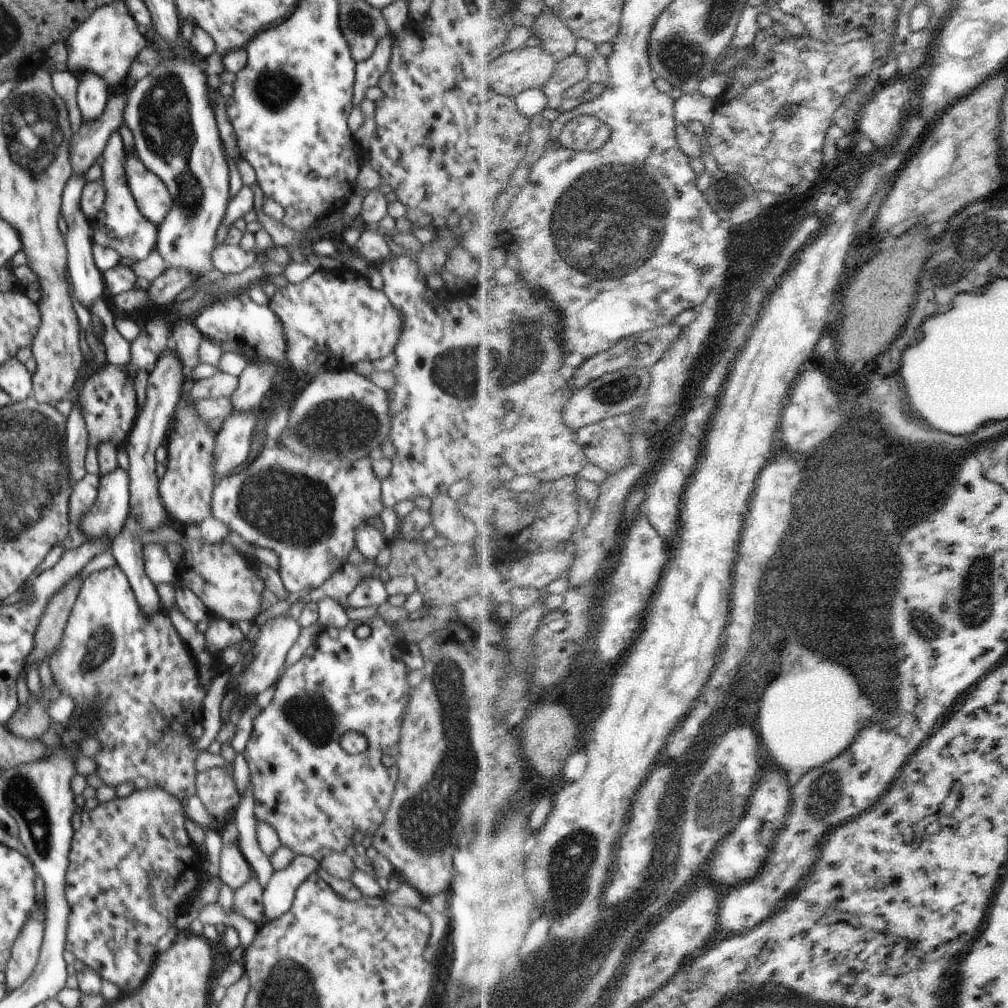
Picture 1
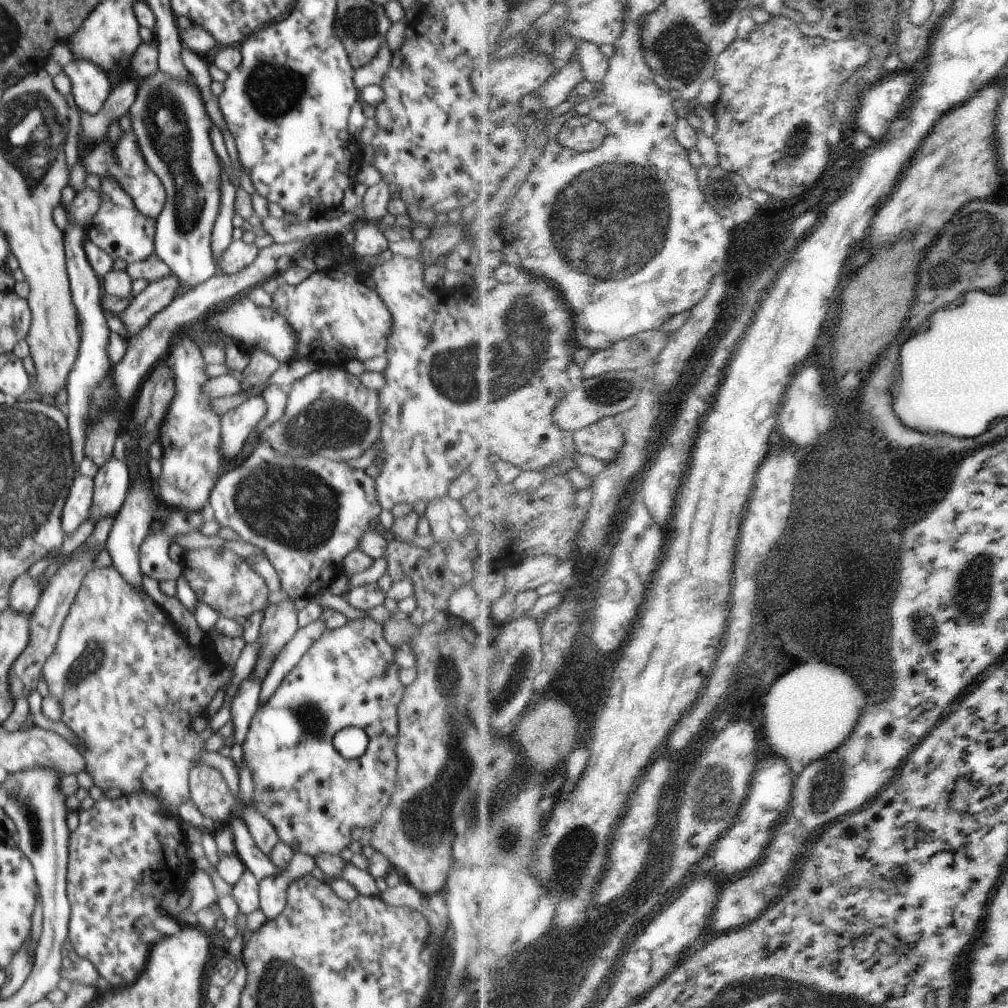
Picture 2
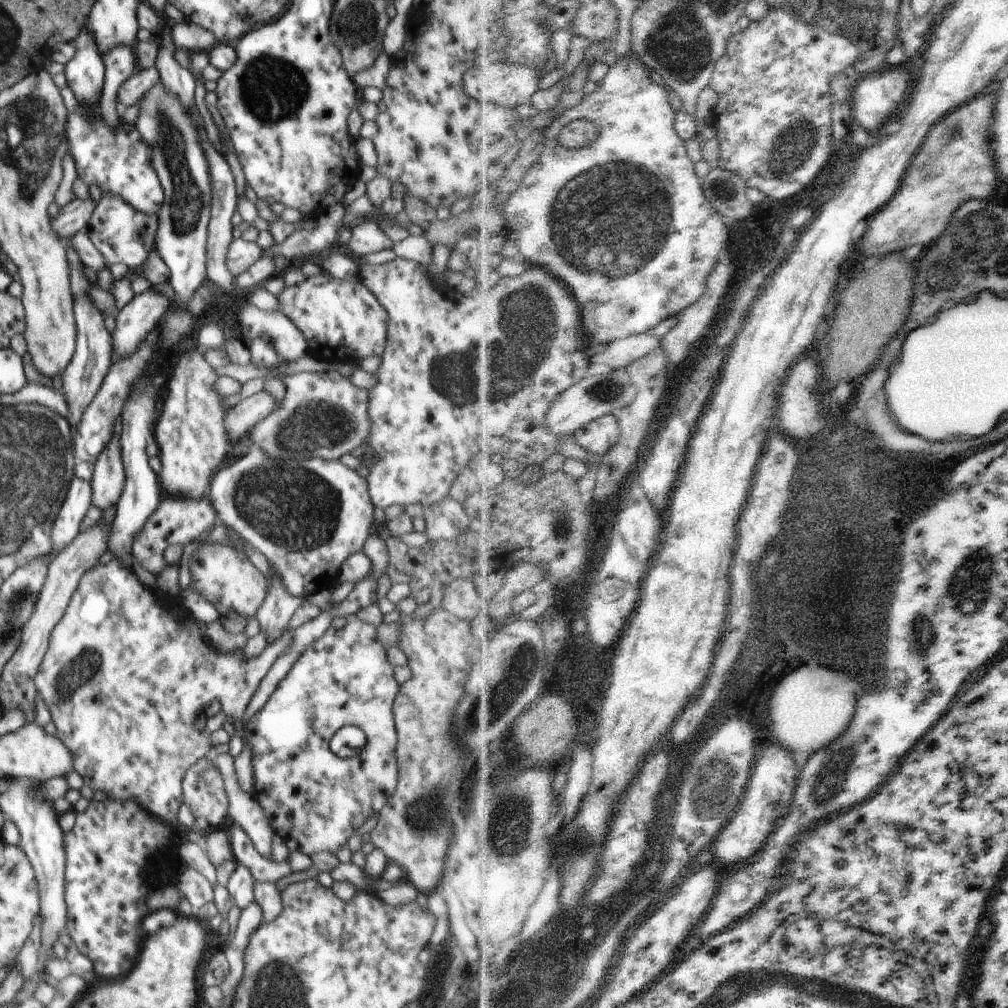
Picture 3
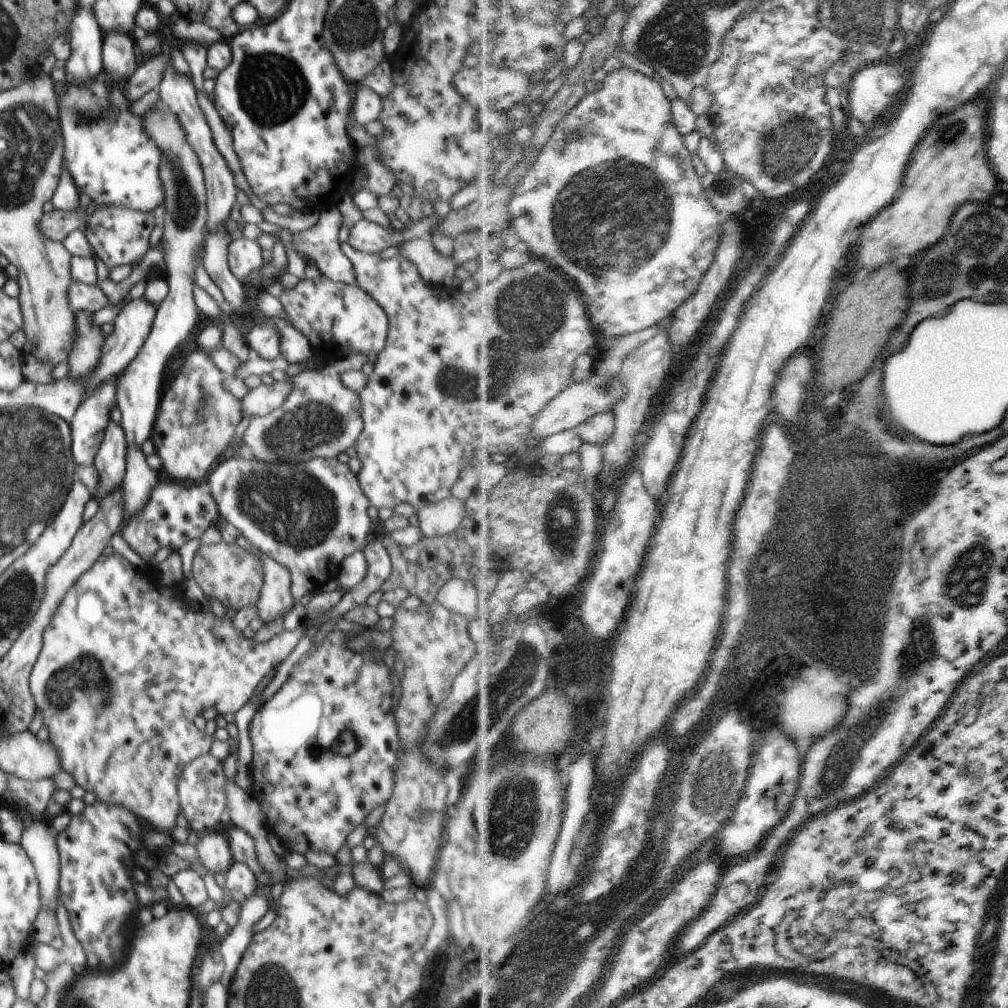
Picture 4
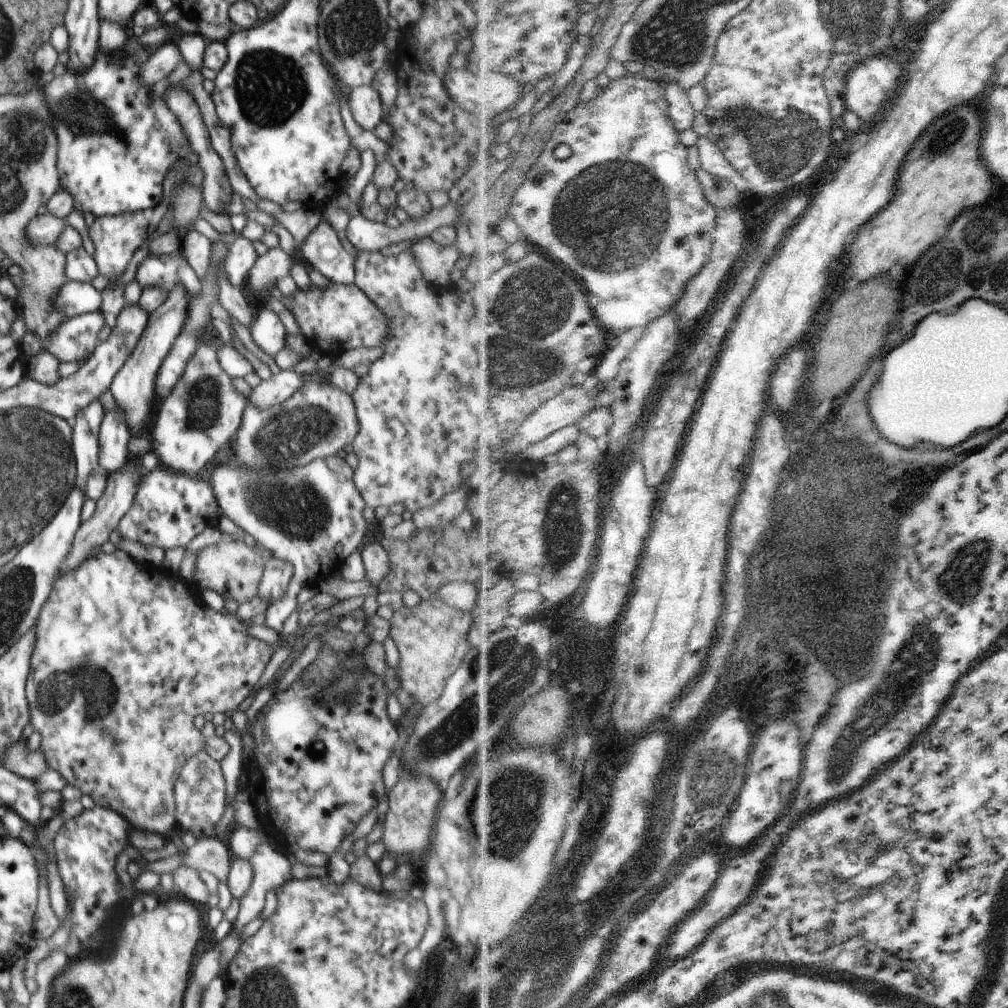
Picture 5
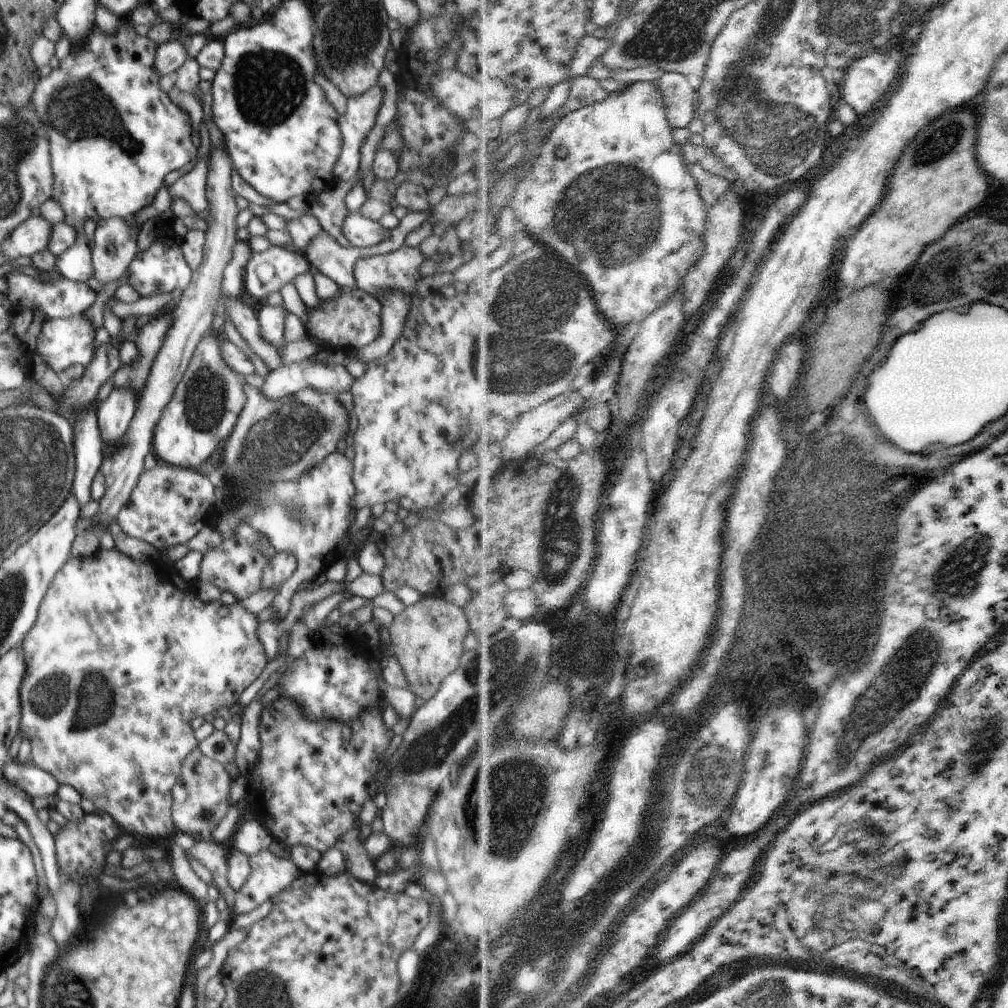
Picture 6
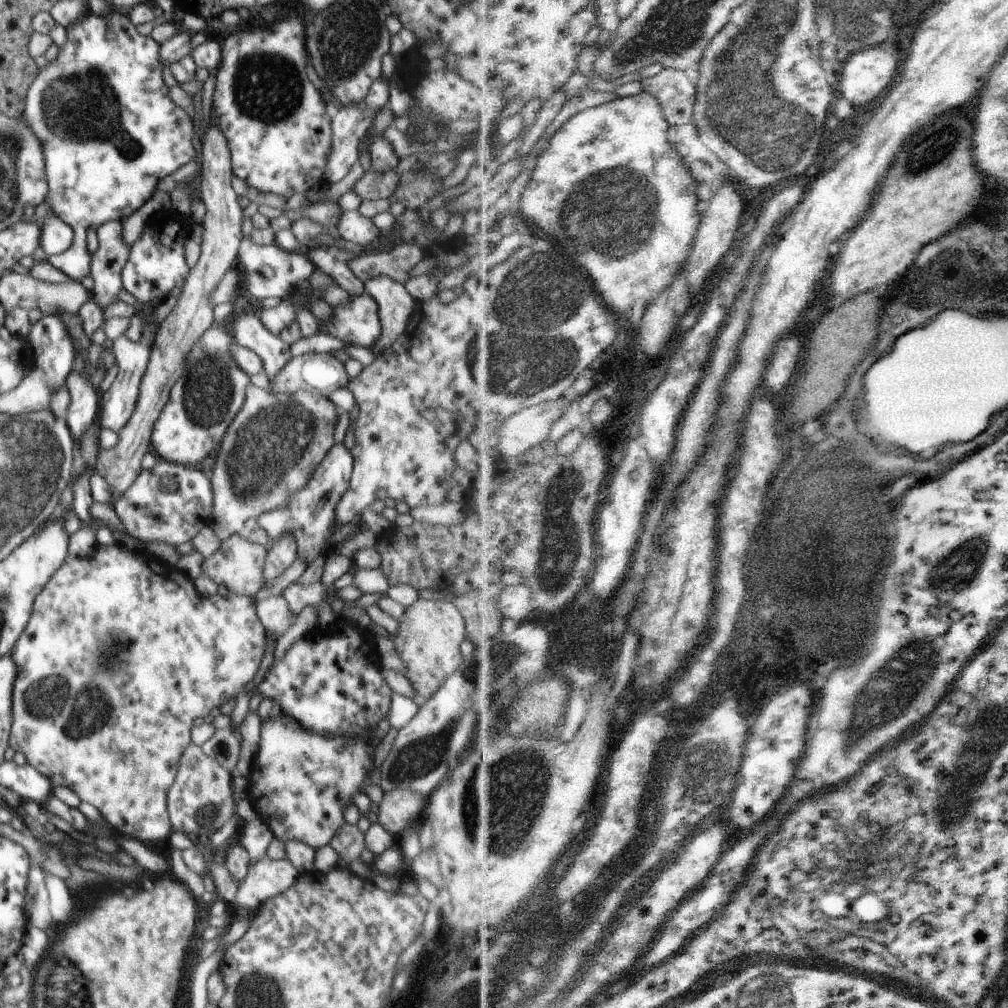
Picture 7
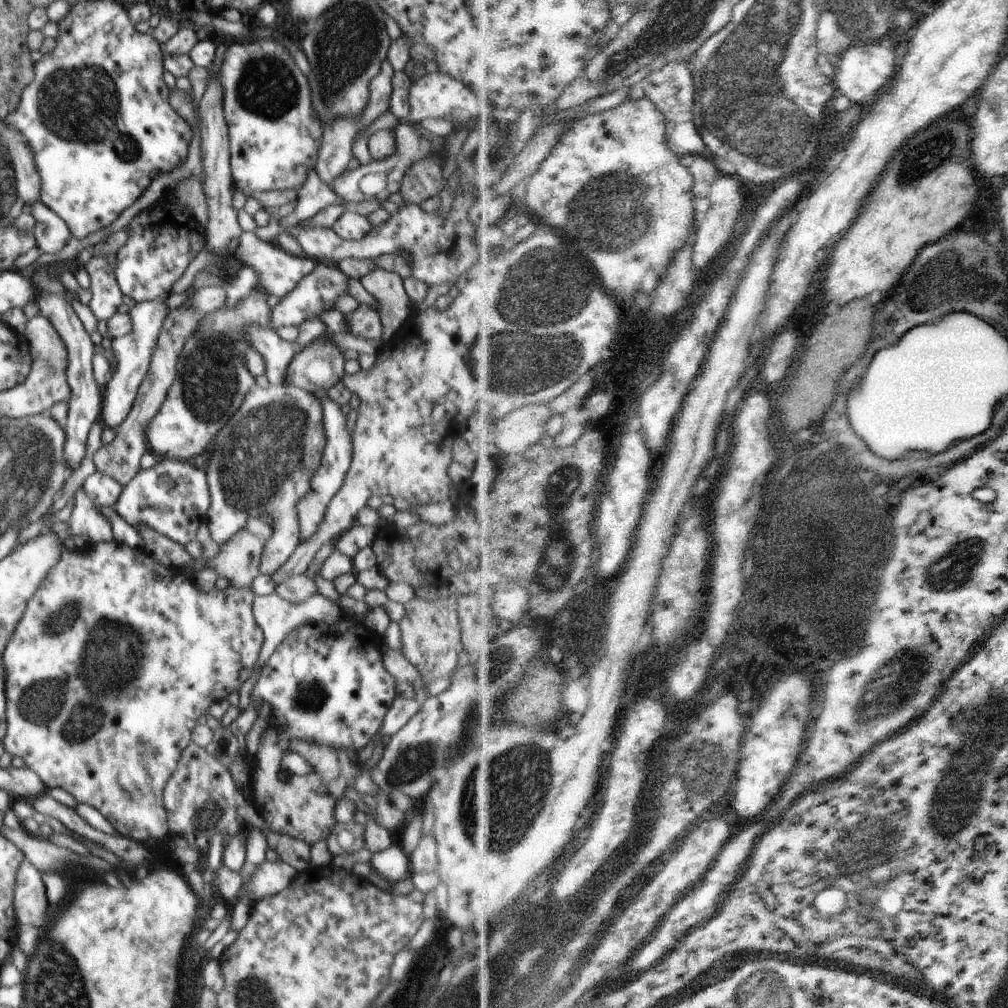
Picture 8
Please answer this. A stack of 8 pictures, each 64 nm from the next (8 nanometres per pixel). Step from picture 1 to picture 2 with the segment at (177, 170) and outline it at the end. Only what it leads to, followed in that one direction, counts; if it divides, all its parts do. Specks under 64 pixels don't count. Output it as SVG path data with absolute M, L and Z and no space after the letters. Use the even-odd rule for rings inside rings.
M156 70L148 75L136 94L136 102L132 102L128 113L131 115L132 130L140 152L146 160L148 168L157 174L166 190L165 210L158 216L155 228L155 253L170 267L171 274L178 276L182 288L194 288L219 274L219 268L212 258L212 229L220 212L220 176L222 162L216 156L210 137L214 125L210 118L200 88L194 76L190 73L188 80L172 78Z

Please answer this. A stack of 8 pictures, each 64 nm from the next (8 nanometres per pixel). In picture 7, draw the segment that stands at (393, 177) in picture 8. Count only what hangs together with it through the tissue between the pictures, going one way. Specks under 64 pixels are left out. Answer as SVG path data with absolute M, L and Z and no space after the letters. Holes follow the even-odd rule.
M371 168L369 172L365 172L362 178L352 186L351 190L362 201L389 199L397 190L400 178L395 172L395 168L384 171L376 176L377 174Z

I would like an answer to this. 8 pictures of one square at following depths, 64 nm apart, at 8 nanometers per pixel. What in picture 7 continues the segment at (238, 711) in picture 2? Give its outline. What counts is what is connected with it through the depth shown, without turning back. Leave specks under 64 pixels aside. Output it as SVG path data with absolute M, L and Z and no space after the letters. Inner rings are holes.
M117 542L111 546L97 545L89 556L68 554L62 566L47 582L38 594L31 616L24 631L9 653L17 669L12 694L12 725L8 745L12 750L24 754L27 765L36 768L53 788L68 787L78 795L82 803L94 806L100 815L114 828L114 832L123 837L138 839L170 838L173 831L167 812L167 791L174 783L178 773L179 761L186 748L192 744L191 731L196 718L210 715L212 708L221 707L230 698L241 694L248 682L256 674L265 654L266 634L255 612L255 600L229 590L228 596L214 594L210 598L200 596L195 584L171 564L162 564L155 558L136 557L136 552L127 550Z

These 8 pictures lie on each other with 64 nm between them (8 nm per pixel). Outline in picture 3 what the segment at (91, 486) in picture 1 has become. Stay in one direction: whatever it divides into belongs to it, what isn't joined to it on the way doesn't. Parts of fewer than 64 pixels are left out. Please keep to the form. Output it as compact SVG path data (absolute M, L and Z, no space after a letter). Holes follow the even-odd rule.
M74 476L65 501L56 515L52 532L48 533L52 534L52 542L54 542L52 553L66 548L80 533L83 518L91 507L91 496L91 482Z

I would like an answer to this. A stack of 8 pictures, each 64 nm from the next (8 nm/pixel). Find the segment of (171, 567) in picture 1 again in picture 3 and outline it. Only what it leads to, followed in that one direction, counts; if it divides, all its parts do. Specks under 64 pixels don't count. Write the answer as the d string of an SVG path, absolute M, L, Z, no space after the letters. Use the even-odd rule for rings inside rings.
M164 492L162 494L164 494L164 498L160 499L158 508L154 510L154 514L150 514L144 528L134 536L134 542L132 542L132 553L136 562L156 577L162 574L162 570L168 568L168 563L163 556L163 552L168 546L186 545L192 540L196 540L200 534L208 532L210 526L217 523L214 506L207 496L198 498L198 500L188 500L184 496L168 496Z

